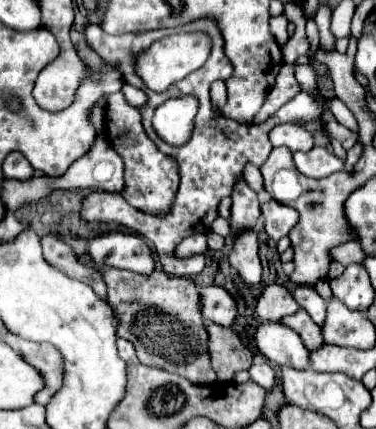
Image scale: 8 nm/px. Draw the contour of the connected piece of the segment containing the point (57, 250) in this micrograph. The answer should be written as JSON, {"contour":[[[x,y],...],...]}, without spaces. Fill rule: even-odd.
{"contour":[[[55,233],[43,235],[41,247],[43,247],[43,259],[49,265],[53,265],[55,269],[59,269],[61,273],[65,273],[69,277],[85,281],[87,285],[91,285],[91,289],[97,293],[97,297],[105,299],[105,283],[101,279],[91,279],[89,269],[77,263],[75,251],[67,243],[63,243]]]}

